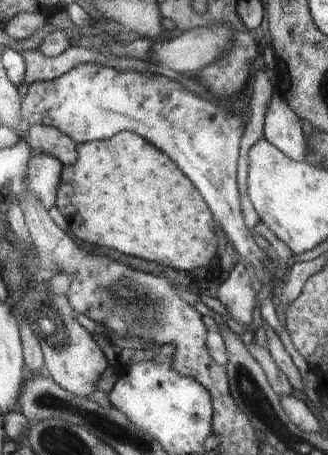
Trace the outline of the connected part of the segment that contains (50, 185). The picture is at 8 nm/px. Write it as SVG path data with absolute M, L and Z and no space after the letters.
M43 154L33 155L29 160L25 186L41 200L49 211L56 205L56 195L61 183L64 166L56 157Z

